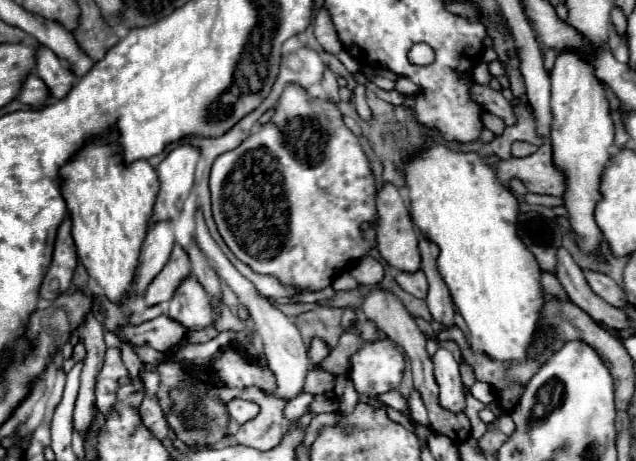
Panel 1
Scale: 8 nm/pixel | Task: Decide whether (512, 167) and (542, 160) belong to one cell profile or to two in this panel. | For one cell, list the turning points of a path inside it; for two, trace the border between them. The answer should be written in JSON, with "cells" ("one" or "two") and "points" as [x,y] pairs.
{"cells":"one","points":[[527,162]]}

